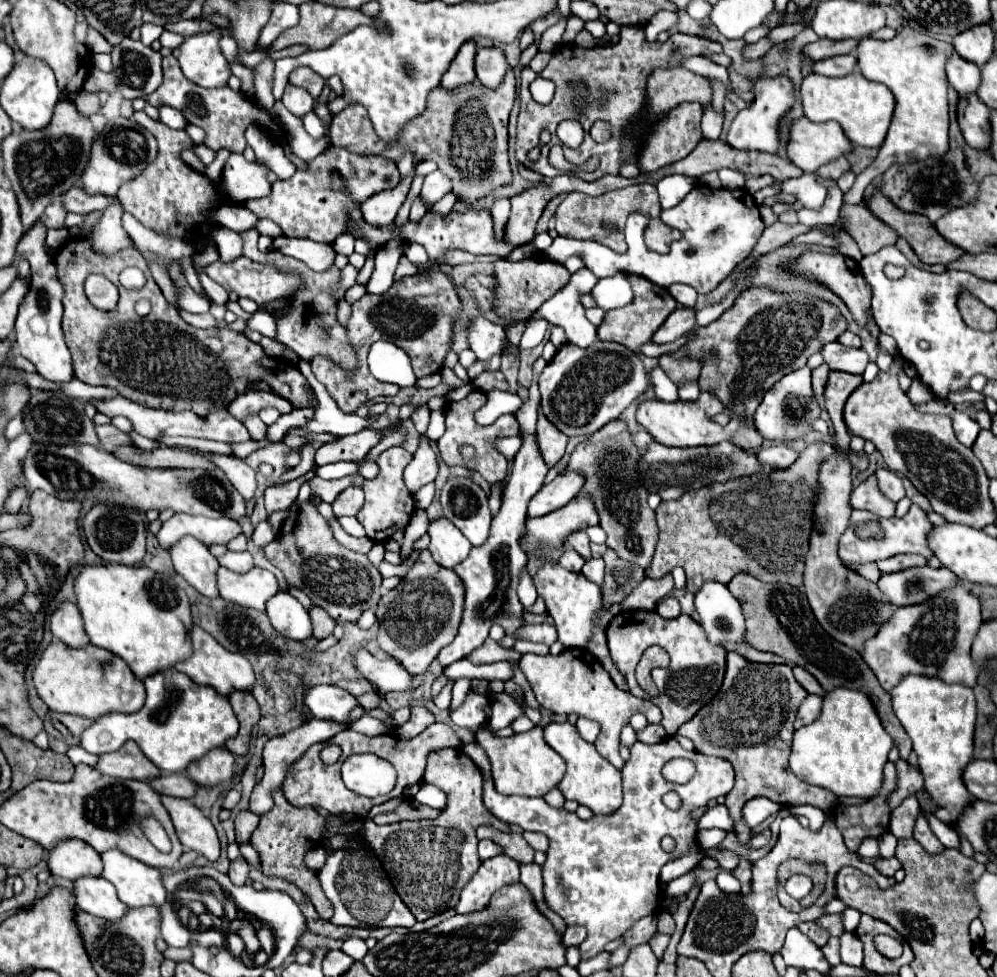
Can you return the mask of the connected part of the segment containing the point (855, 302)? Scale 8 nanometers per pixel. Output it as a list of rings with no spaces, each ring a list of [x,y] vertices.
[[[809,251],[797,259],[795,267],[805,271],[807,275],[813,275],[817,281],[835,291],[845,301],[857,323],[865,327],[865,309],[869,309],[869,287],[861,275],[859,265],[853,259],[839,253],[825,255]]]

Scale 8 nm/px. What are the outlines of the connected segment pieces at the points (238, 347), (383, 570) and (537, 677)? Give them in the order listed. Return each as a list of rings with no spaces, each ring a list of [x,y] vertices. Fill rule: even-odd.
[[[71,237],[65,245],[61,245],[55,253],[53,253],[53,263],[57,265],[57,279],[61,281],[65,295],[63,295],[63,335],[65,335],[65,343],[73,355],[73,369],[75,369],[75,377],[87,385],[103,385],[103,387],[113,387],[117,389],[117,393],[133,403],[139,405],[147,405],[153,409],[167,409],[167,411],[195,411],[205,415],[213,405],[223,405],[225,401],[233,401],[239,395],[251,391],[251,389],[261,389],[261,391],[271,391],[279,397],[289,399],[295,407],[303,407],[303,405],[311,405],[311,409],[317,407],[317,399],[309,399],[305,385],[307,379],[301,375],[299,369],[295,369],[293,365],[285,363],[285,361],[275,361],[273,357],[267,357],[261,349],[261,345],[249,341],[245,335],[231,331],[229,327],[225,329],[195,329],[189,323],[185,323],[179,317],[179,311],[173,309],[161,289],[157,289],[157,283],[153,281],[147,263],[143,259],[143,255],[137,249],[123,249],[117,253],[99,253],[93,249],[93,245],[87,239],[79,239],[79,237]],[[123,267],[139,267],[145,277],[147,283],[143,289],[139,291],[129,291],[119,283],[119,273],[123,271]],[[89,273],[101,273],[105,275],[111,283],[115,283],[119,287],[119,303],[113,311],[101,311],[97,307],[93,307],[83,291],[83,283],[87,279]],[[137,299],[149,299],[153,309],[149,315],[139,317],[133,309]]]
[[[415,550],[412,552],[410,558],[406,562],[405,565],[391,565],[391,563],[387,563],[387,561],[381,561],[381,565],[377,567],[379,569],[379,573],[383,575],[383,577],[401,577],[405,578],[408,570],[413,565],[413,561],[417,559],[417,555],[419,555],[419,550]]]
[[[565,649],[561,655],[523,655],[519,661],[519,667],[529,681],[535,699],[541,707],[553,711],[553,713],[577,713],[581,717],[593,719],[601,723],[601,733],[595,741],[595,747],[601,757],[605,757],[613,767],[623,769],[625,761],[619,755],[619,733],[621,727],[629,723],[629,717],[633,713],[643,713],[649,723],[660,724],[661,711],[657,705],[653,705],[647,699],[633,697],[629,691],[621,691],[613,685],[609,673],[601,669],[601,663],[591,657],[585,649]]]

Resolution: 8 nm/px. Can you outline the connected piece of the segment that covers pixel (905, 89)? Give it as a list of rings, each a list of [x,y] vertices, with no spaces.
[[[909,27],[897,33],[891,41],[879,41],[865,37],[857,47],[857,67],[869,81],[885,83],[895,95],[895,113],[891,119],[885,143],[879,149],[877,159],[863,169],[853,187],[843,193],[843,203],[861,203],[865,187],[877,175],[885,173],[889,165],[903,161],[921,161],[921,157],[939,157],[949,149],[949,109],[947,109],[947,77],[945,61],[953,53],[953,45],[935,37],[923,35]]]

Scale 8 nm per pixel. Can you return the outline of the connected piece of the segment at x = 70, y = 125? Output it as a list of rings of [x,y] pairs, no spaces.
[[[59,101],[45,129],[11,133],[3,139],[3,171],[11,183],[11,189],[17,193],[25,231],[37,223],[53,197],[63,195],[77,185],[85,169],[85,161],[89,161],[89,141],[93,141],[93,133],[95,129],[89,117],[79,115],[75,103]]]

